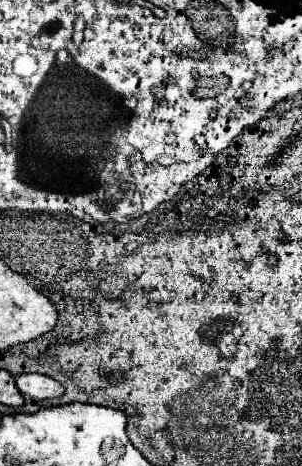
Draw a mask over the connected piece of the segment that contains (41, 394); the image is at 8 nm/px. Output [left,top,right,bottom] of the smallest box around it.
[16,373,64,401]

